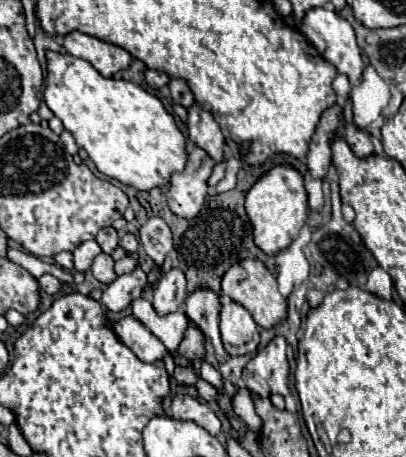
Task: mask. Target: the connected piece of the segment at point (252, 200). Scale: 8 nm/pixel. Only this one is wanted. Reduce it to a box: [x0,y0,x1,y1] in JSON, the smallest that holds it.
[245,166,307,256]

